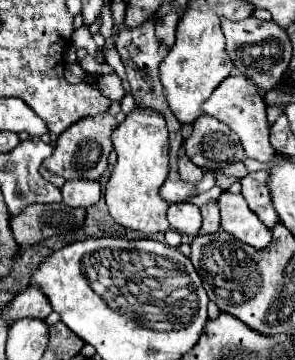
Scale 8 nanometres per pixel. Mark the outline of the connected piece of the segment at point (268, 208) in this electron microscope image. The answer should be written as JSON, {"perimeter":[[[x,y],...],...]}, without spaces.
{"perimeter":[[[257,171],[257,173],[249,173],[247,177],[243,177],[241,195],[245,197],[249,209],[261,219],[261,223],[273,231],[273,227],[279,225],[279,215],[275,213],[271,205],[267,177],[269,177],[269,171]]]}

